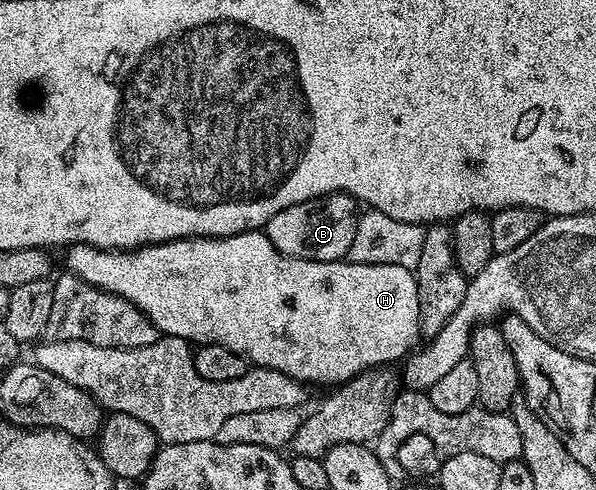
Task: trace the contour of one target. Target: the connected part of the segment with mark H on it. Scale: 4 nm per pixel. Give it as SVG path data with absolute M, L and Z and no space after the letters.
M263 229L247 230L225 238L176 238L172 242L158 242L155 246L138 246L135 250L99 250L93 246L73 244L67 247L66 254L68 254L67 269L71 273L86 284L97 286L99 290L105 290L130 300L130 304L134 304L159 328L161 335L169 338L181 338L182 341L189 344L202 346L222 344L222 348L230 348L230 352L238 352L238 356L247 358L253 367L265 366L274 372L282 372L299 382L311 384L313 387L316 385L335 388L349 382L364 370L399 363L422 338L420 313L418 312L418 284L413 271L398 268L398 264L358 264L347 260L311 262L301 258L291 258L278 252L278 248L274 248L274 244L270 244L267 233Z

